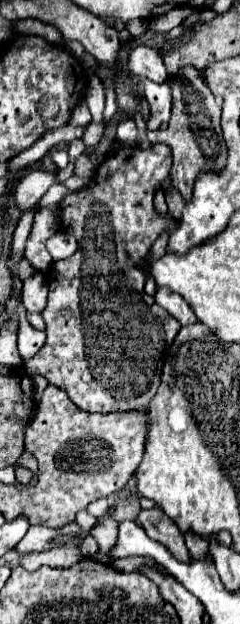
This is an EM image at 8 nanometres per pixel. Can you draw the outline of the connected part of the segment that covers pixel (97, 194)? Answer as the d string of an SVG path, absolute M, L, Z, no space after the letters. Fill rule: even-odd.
M154 144L150 150L142 150L140 146L122 146L118 148L118 152L110 158L104 160L104 164L98 168L94 180L88 184L88 188L82 188L70 196L66 196L60 204L62 208L62 230L72 234L76 240L78 240L78 250L76 254L72 254L70 258L66 260L58 260L52 264L52 268L46 272L46 282L48 282L48 306L44 308L42 316L44 316L44 322L46 322L46 344L38 350L38 354L34 354L28 362L24 362L24 370L26 374L30 376L44 376L50 384L62 388L70 400L86 410L86 412L100 412L100 414L110 414L110 412L126 412L126 410L144 410L148 408L150 400L154 398L158 386L160 386L160 376L162 376L162 364L164 364L164 350L168 344L174 342L178 330L180 330L180 324L178 320L174 320L170 314L166 314L166 310L162 310L152 296L148 296L144 292L144 282L146 282L146 274L144 274L144 268L140 266L140 262L148 256L154 240L162 234L162 232L174 232L174 228L178 228L178 220L166 212L166 214L158 214L154 204L152 204L152 198L154 198L154 190L160 186L160 182L168 176L170 172L170 148L164 146L164 144Z

